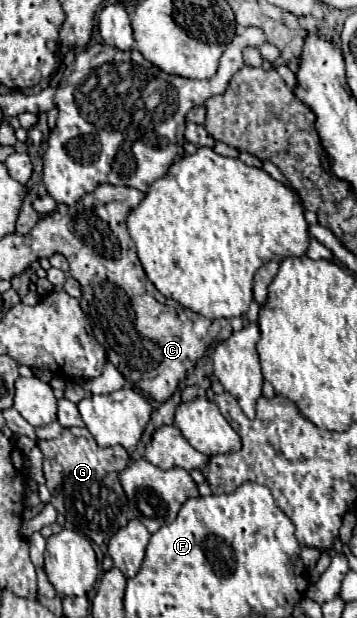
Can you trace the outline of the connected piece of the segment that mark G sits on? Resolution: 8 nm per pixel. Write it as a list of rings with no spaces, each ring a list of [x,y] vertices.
[[[64,428],[62,436],[56,440],[40,440],[38,442],[44,454],[44,478],[46,486],[52,492],[52,506],[66,516],[66,528],[82,532],[98,546],[108,542],[110,536],[120,530],[128,522],[128,498],[118,482],[118,474],[128,466],[130,456],[122,446],[114,448],[100,448],[92,434],[86,428]]]

